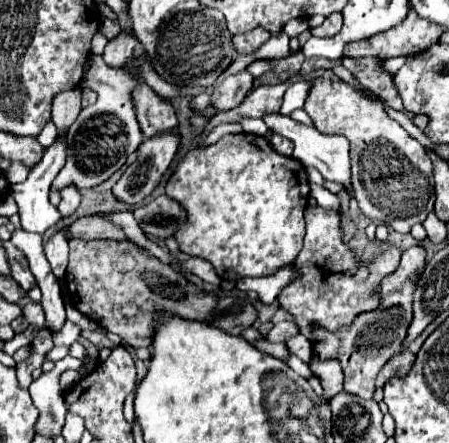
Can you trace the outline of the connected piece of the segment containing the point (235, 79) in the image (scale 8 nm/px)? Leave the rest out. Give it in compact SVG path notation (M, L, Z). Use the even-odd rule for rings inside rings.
M247 70L227 76L213 92L211 92L211 108L219 112L227 112L231 108L237 108L249 90L253 88L253 78Z

